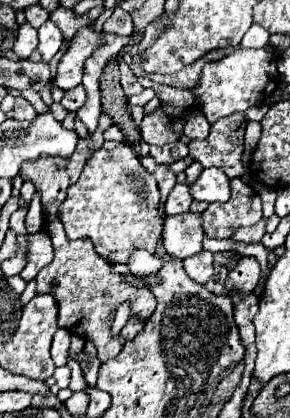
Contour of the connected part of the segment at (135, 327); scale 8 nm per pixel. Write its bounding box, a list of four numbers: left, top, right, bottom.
[121,316,147,340]

